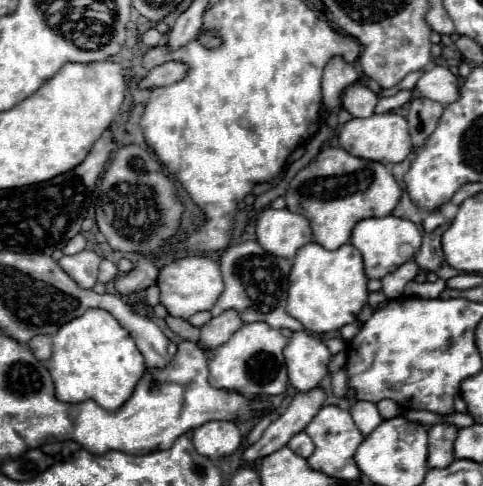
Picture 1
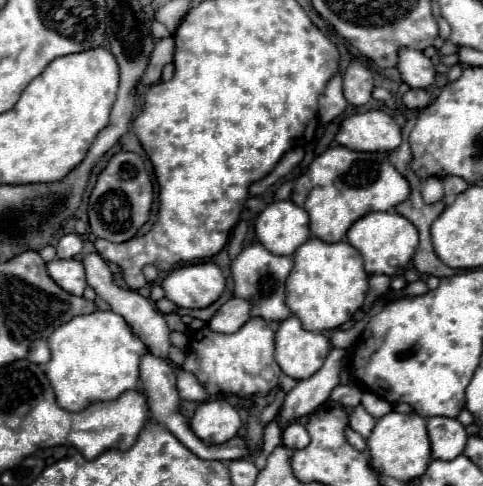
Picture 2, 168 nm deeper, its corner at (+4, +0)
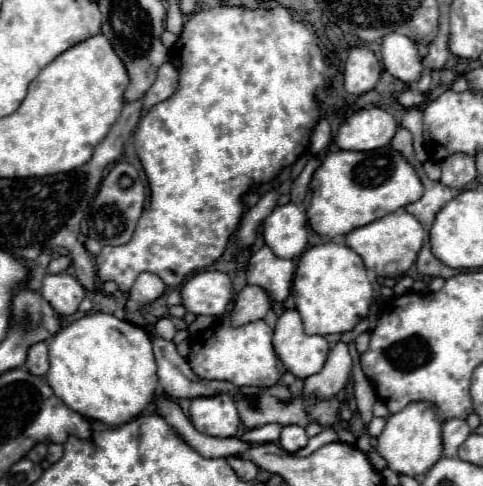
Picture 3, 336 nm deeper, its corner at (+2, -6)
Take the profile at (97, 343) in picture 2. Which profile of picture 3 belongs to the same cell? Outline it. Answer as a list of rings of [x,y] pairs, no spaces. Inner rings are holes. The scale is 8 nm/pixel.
[[[94,312],[64,326],[48,344],[50,370],[46,374],[54,394],[74,412],[120,426],[136,418],[158,388],[150,336],[136,324],[112,314]]]

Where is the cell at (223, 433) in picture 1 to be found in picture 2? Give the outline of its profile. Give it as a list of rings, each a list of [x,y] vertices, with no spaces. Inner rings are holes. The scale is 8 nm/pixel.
[[[214,398],[210,402],[198,404],[190,426],[194,434],[208,444],[222,444],[236,436],[242,420],[238,410],[224,398]]]

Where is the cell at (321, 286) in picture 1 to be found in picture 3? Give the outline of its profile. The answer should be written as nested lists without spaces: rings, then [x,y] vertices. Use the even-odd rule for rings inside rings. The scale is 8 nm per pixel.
[[[326,242],[308,248],[294,274],[292,298],[302,316],[306,334],[344,334],[368,314],[374,290],[368,280],[362,258],[348,246]]]

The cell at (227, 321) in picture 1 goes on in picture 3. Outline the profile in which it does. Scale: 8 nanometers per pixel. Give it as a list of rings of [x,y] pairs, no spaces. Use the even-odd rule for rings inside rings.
[[[246,286],[236,296],[236,304],[230,312],[230,324],[236,328],[236,326],[244,326],[244,324],[262,320],[266,316],[266,312],[270,310],[270,306],[272,306],[272,302],[260,286]]]

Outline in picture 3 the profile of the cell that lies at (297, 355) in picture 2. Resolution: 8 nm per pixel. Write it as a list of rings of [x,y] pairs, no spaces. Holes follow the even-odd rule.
[[[284,310],[274,328],[274,350],[284,370],[304,380],[322,370],[330,346],[324,336],[304,334],[302,320],[296,310]]]

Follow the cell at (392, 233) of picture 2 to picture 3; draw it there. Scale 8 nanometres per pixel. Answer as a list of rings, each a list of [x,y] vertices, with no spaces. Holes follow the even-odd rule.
[[[398,210],[392,214],[386,214],[384,218],[378,218],[376,222],[370,222],[368,226],[352,230],[352,234],[346,234],[346,246],[356,250],[360,258],[364,260],[364,266],[378,276],[390,276],[400,278],[406,274],[406,270],[416,262],[416,256],[424,242],[424,230],[412,214]]]

